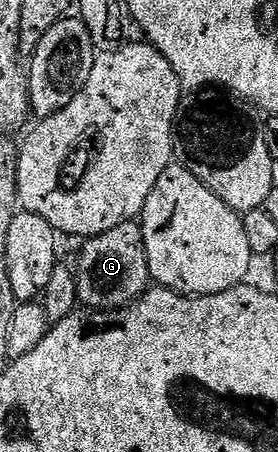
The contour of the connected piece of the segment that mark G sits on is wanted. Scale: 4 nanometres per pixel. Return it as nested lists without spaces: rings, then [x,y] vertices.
[[[141,223],[121,224],[85,241],[86,249],[78,260],[82,273],[75,277],[77,301],[93,311],[111,311],[133,304],[151,285],[148,254]]]

